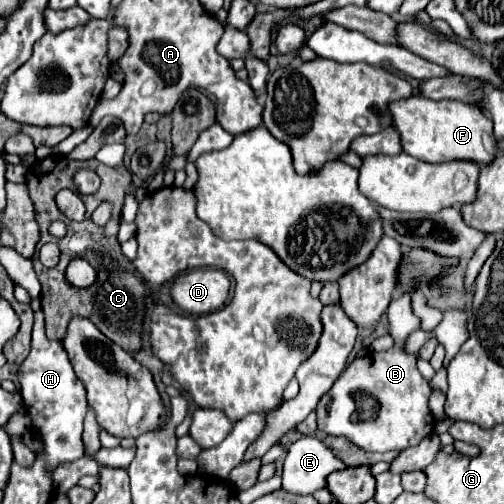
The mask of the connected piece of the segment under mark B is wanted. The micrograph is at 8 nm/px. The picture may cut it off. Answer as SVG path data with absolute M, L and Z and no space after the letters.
M410 295L394 299L386 317L394 345L386 351L368 351L364 357L354 359L316 407L320 431L346 437L360 449L378 453L414 447L434 429L434 419L428 411L430 385L420 371L416 371L418 355L406 351L408 335L420 329L420 319L412 311Z

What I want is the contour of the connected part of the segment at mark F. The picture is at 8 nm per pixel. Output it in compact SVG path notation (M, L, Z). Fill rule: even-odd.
M414 91L412 97L388 103L392 113L392 125L398 129L402 139L402 151L426 161L426 163L444 163L452 159L468 159L476 163L488 163L496 157L496 137L492 133L492 119L484 115L476 105L464 101L434 101L424 97L420 91Z

